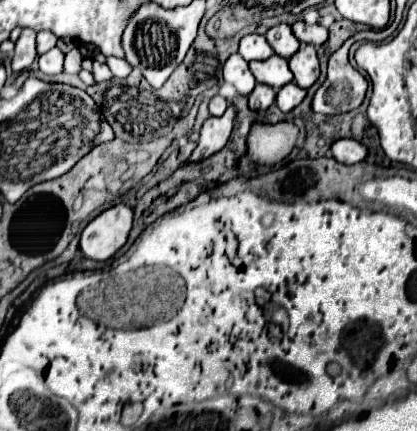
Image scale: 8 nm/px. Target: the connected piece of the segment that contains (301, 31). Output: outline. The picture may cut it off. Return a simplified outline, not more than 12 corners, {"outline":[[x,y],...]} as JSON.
{"outline":[[293,24],[293,34],[305,42],[321,46],[327,28],[319,24]]}

